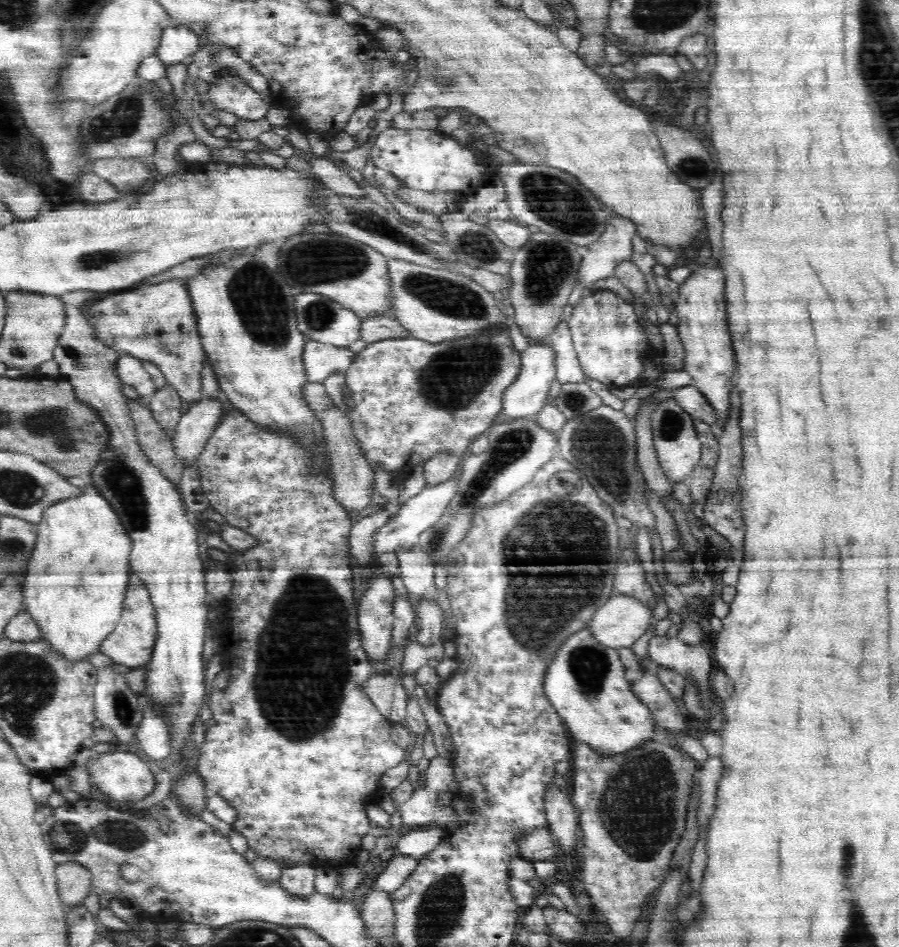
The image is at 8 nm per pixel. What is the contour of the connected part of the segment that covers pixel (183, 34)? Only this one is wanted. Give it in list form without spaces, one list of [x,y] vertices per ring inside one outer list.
[[[183,24],[167,26],[160,35],[154,54],[164,67],[182,64],[184,58],[194,54],[207,41],[205,31],[196,33]]]

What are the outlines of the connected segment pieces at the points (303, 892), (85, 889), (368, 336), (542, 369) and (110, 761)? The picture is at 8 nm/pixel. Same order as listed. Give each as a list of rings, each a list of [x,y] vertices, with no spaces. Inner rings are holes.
[[[288,868],[282,871],[278,886],[284,894],[296,900],[308,900],[315,894],[315,872],[314,868]]]
[[[60,864],[55,875],[58,897],[64,906],[82,903],[92,892],[91,874],[80,864]]]
[[[378,316],[378,318],[368,318],[362,322],[360,341],[365,344],[381,340],[406,340],[412,337],[412,333],[394,317]]]
[[[529,346],[520,357],[516,378],[502,391],[499,413],[503,423],[516,423],[533,418],[546,404],[550,383],[555,379],[554,355],[549,346]]]
[[[134,752],[102,754],[87,765],[91,783],[108,798],[119,802],[142,799],[156,788],[156,775]]]

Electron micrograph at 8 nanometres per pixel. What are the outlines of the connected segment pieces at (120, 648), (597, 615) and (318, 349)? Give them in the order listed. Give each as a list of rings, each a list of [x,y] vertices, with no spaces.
[[[144,585],[128,586],[125,602],[126,612],[118,620],[114,631],[102,644],[101,654],[110,656],[120,665],[136,669],[146,668],[153,660],[158,641],[158,628],[155,616],[155,608],[152,604],[148,589]]]
[[[612,595],[592,614],[584,630],[598,645],[617,651],[632,646],[651,622],[652,610],[646,610],[631,598]]]
[[[312,339],[307,340],[304,350],[304,366],[308,382],[323,383],[326,378],[346,372],[354,364],[357,352],[350,347],[334,346]]]

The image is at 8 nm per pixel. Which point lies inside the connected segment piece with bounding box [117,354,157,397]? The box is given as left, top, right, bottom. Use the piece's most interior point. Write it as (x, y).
(130, 369)

